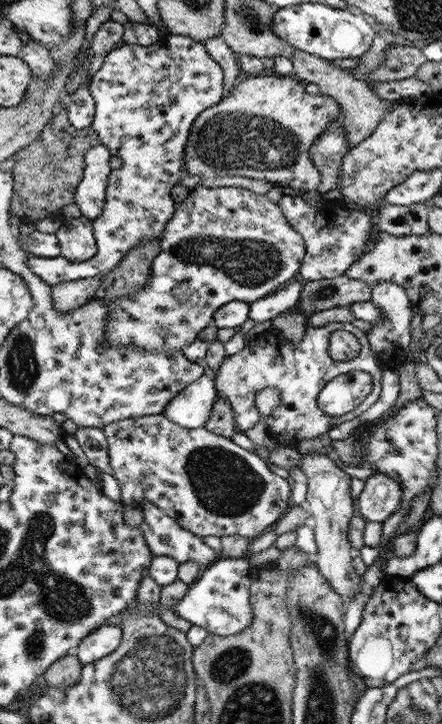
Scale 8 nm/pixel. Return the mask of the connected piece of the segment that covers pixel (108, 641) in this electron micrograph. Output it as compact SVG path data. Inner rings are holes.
M102 625L84 637L73 653L80 659L81 664L90 664L115 653L122 639L121 627Z

